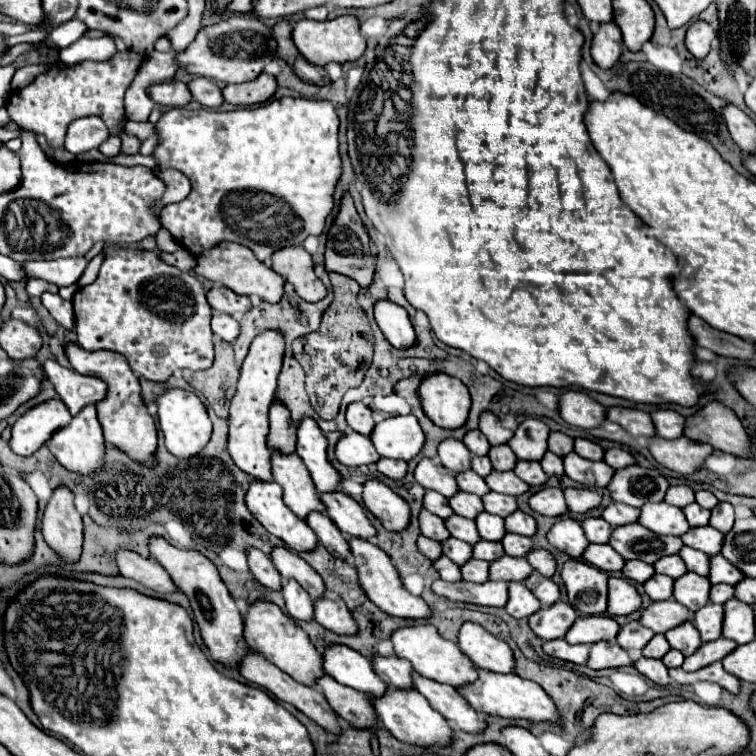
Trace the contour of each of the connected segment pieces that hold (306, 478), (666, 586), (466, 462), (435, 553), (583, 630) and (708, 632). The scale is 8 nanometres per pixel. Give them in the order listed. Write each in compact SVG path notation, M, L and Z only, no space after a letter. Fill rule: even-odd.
M273 451L273 481L283 487L285 505L299 517L307 519L313 511L325 511L323 501L319 499L319 491L311 483L311 475L307 475L307 467L297 457L297 453L281 455Z
M667 575L651 577L643 587L653 601L667 601L673 597L673 579Z
M445 439L439 445L439 459L441 465L449 469L453 475L471 469L471 451L457 439Z
M421 535L417 543L419 543L419 551L423 551L423 555L427 555L431 561L437 561L443 555L439 541L433 541L433 539Z
M597 615L597 617L579 617L573 627L567 631L567 643L585 643L593 645L597 641L613 641L619 633L619 623L613 617Z
M707 603L703 609L699 609L695 613L693 623L699 629L703 641L719 639L721 637L721 629L723 629L723 625L721 625L723 623L723 607Z

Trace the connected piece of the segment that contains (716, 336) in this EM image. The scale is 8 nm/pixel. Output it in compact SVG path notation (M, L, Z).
M697 315L689 317L689 331L693 333L697 345L701 345L717 355L733 357L733 359L741 359L741 361L749 361L755 355L753 343L747 343L745 339L739 339L735 335L727 335L719 329L713 329Z

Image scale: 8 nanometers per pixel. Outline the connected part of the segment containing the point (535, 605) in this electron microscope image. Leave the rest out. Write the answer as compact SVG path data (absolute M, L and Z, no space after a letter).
M509 583L509 601L505 605L505 611L515 617L531 617L535 611L541 609L541 601L527 589L525 583Z

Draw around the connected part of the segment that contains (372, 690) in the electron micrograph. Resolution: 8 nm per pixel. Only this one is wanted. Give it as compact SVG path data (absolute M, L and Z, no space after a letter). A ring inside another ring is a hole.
M331 645L323 651L323 659L327 675L337 679L339 683L361 693L369 693L371 697L383 695L383 691L387 691L387 683L383 683L379 675L375 675L371 661L361 653L345 645Z

